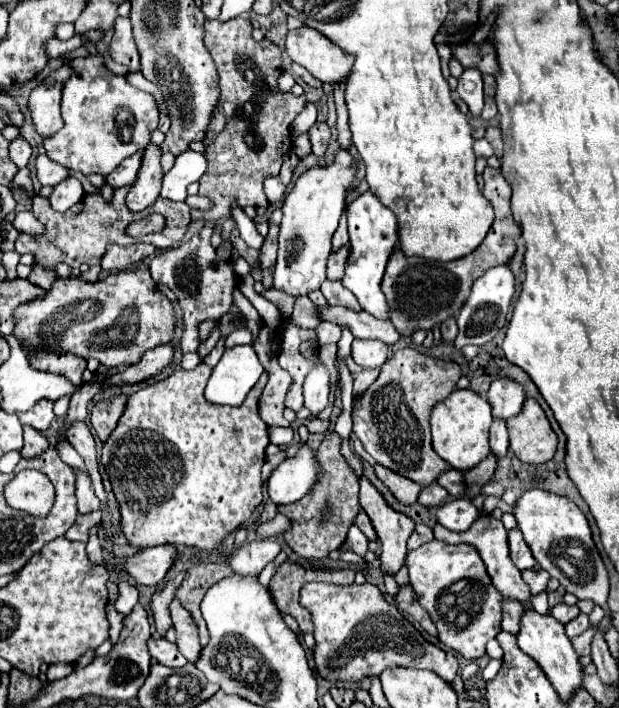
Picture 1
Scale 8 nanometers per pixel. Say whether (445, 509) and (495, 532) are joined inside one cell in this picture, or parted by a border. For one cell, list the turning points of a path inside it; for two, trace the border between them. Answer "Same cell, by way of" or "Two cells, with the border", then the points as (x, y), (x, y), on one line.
Two cells, with the border (437, 523), (454, 532), (464, 532), (481, 515)

